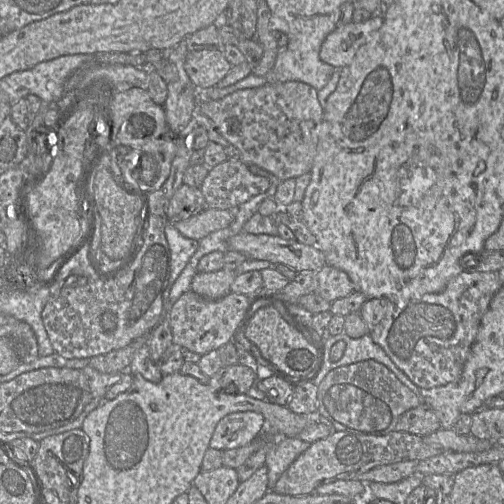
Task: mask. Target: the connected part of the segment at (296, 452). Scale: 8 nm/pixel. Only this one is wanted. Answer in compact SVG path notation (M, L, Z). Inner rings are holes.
M272 435L267 443L266 466L268 490L271 490L289 466L310 447L311 443L298 437L286 438Z

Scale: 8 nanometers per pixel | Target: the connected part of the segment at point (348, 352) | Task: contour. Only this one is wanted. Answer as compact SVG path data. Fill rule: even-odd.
M342 332L335 336L330 335L322 343L324 362L317 378L315 379L314 384L316 386L318 386L325 376L335 368L372 359L385 365L405 386L420 398L421 388L413 383L407 375L395 365L386 352L373 341L369 333L360 338L351 338L345 332ZM339 341L346 343L344 353L340 360L332 362L330 359L330 351L333 345Z

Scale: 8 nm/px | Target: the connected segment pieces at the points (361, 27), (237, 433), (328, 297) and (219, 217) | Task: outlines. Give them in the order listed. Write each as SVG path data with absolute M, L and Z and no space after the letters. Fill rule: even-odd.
M372 15L364 22L338 25L323 41L319 57L335 67L343 68L353 61L357 50L381 27L383 16Z
M257 412L231 413L218 422L209 445L222 451L243 447L260 437L265 429L265 418Z
M325 265L316 272L318 287L315 292L326 301L333 303L354 292L354 285L349 276L342 270Z
M207 208L186 220L172 223L186 238L200 241L210 233L228 227L234 220L234 211Z

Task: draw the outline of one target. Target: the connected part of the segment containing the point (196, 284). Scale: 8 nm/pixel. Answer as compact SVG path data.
M224 268L215 272L197 272L192 279L190 290L205 299L218 300L231 292L235 277L235 271Z

